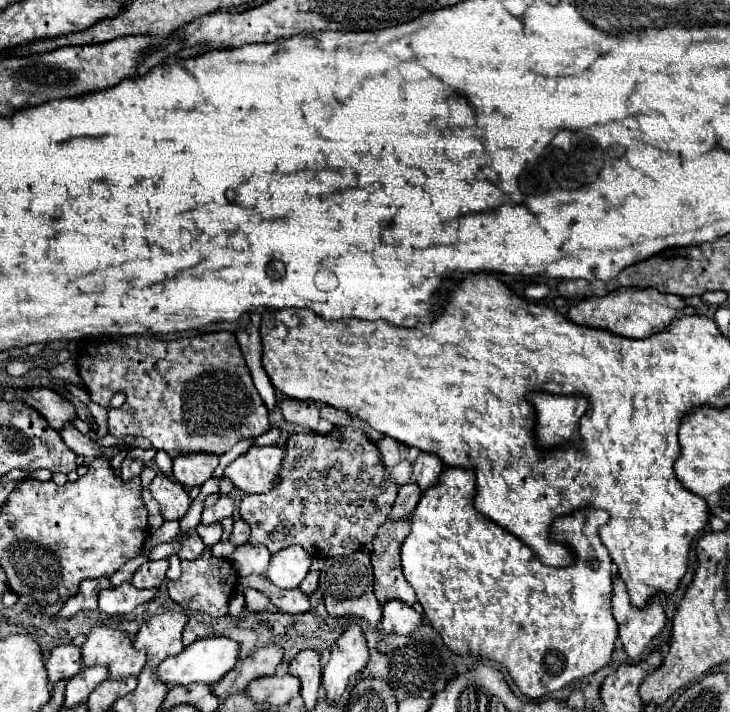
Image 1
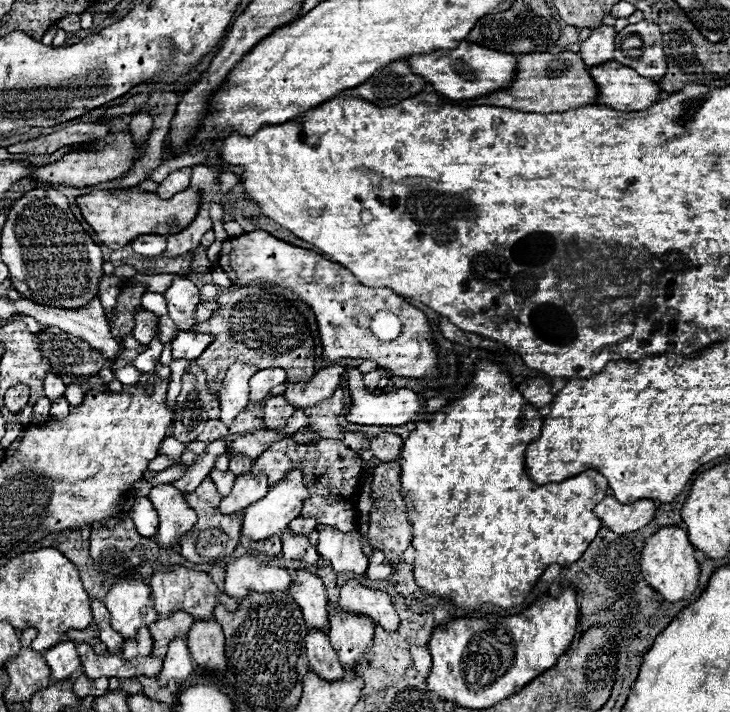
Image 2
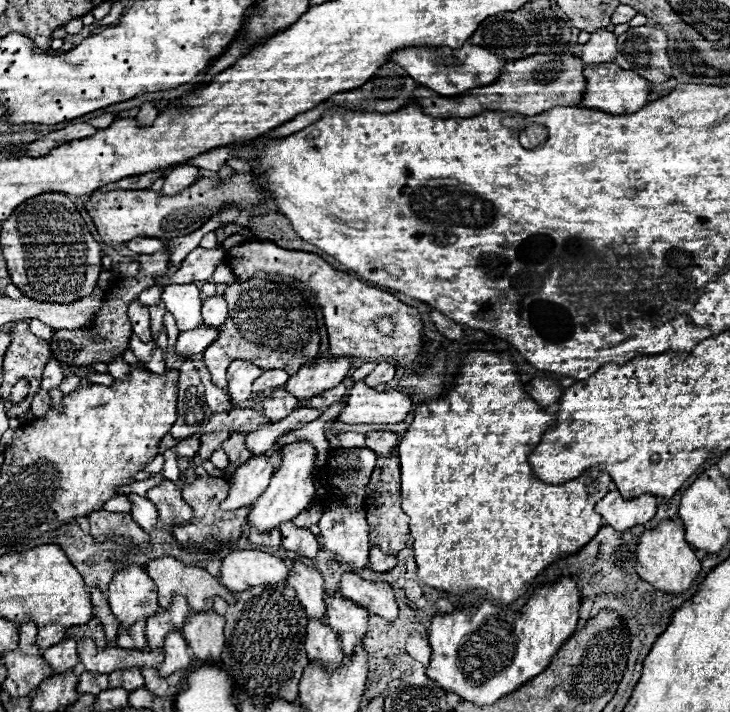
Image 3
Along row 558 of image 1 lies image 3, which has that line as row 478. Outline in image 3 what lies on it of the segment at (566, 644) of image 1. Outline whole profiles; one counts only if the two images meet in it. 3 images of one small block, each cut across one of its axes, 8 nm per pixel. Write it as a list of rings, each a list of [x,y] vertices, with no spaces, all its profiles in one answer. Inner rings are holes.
[[[468,352],[448,392],[422,400],[414,408],[414,420],[398,442],[398,456],[402,466],[402,510],[410,516],[418,582],[450,594],[482,588],[494,600],[510,604],[558,556],[578,552],[598,534],[602,516],[594,512],[594,504],[610,490],[608,472],[590,468],[578,478],[550,486],[540,482],[530,468],[530,452],[552,426],[556,426],[556,416],[526,396],[508,352]]]

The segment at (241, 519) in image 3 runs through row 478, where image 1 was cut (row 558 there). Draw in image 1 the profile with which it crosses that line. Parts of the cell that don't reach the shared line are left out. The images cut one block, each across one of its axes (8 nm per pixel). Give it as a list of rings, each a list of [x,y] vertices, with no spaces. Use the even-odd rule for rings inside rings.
[[[206,546],[196,560],[182,560],[182,576],[176,582],[168,582],[168,596],[184,610],[188,608],[194,612],[206,612],[210,616],[226,616],[236,582],[238,572],[234,572],[230,560],[212,556],[210,546]]]

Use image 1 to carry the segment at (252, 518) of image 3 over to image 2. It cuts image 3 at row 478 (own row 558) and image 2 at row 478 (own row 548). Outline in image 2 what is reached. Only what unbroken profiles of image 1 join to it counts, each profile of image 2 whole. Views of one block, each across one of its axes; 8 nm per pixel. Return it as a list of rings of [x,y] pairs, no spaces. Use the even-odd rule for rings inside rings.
[[[294,468],[294,470],[286,472],[286,476],[284,476],[280,482],[276,482],[262,500],[250,504],[250,506],[244,510],[242,536],[244,536],[244,538],[250,538],[250,540],[266,540],[266,538],[270,538],[270,536],[280,536],[280,534],[288,528],[288,524],[290,524],[294,518],[300,516],[302,500],[306,500],[306,498],[310,496],[310,494],[308,494],[308,488],[302,484],[302,480],[304,480],[304,474],[302,474],[298,468]]]

